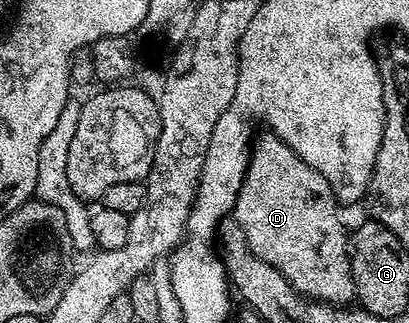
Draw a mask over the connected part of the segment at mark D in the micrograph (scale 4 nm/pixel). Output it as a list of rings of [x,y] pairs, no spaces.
[[[264,131],[264,134],[257,136],[250,146],[250,156],[248,159],[248,173],[244,177],[244,182],[240,188],[240,194],[236,200],[234,210],[234,220],[240,225],[242,231],[245,232],[246,243],[249,249],[258,259],[264,260],[268,264],[272,264],[274,268],[281,273],[292,284],[293,288],[309,299],[315,299],[321,302],[327,302],[330,305],[347,306],[349,303],[356,301],[356,288],[354,287],[354,279],[352,278],[352,259],[350,256],[350,237],[344,233],[344,225],[340,222],[340,217],[336,214],[338,210],[338,202],[336,196],[332,193],[330,183],[322,175],[318,175],[318,171],[314,171],[314,167],[310,167],[310,163],[306,163],[299,155],[296,154],[291,147],[282,139],[278,139],[275,133]]]

